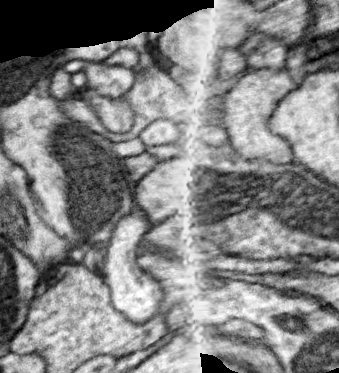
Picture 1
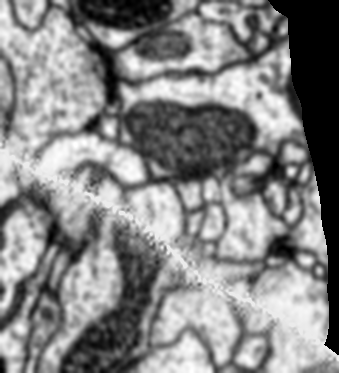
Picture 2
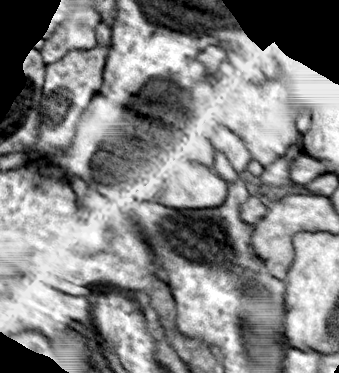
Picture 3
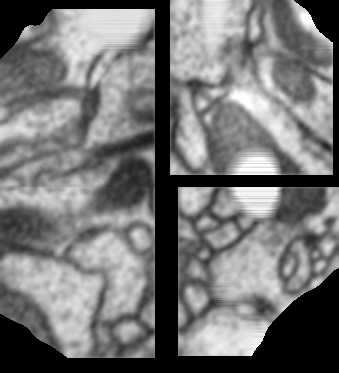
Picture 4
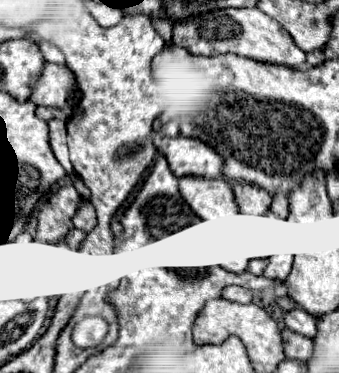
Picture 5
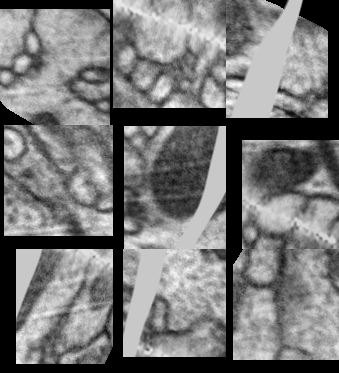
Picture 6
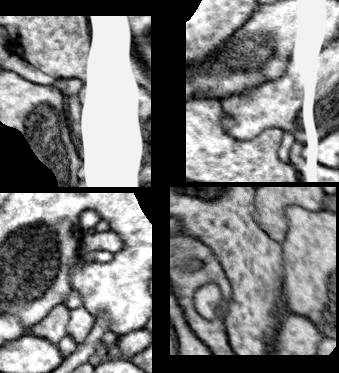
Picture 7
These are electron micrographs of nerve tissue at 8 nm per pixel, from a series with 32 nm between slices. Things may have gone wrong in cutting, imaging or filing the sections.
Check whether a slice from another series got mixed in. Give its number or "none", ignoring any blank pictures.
none

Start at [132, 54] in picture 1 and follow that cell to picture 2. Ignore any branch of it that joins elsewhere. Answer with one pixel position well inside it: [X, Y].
[292, 215]

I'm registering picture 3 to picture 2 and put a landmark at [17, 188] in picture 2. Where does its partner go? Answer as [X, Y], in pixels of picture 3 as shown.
[77, 297]

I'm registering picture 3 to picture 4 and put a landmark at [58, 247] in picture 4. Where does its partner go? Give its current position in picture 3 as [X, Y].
[274, 288]

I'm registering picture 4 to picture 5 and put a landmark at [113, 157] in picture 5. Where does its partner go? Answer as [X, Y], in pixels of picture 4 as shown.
[136, 100]

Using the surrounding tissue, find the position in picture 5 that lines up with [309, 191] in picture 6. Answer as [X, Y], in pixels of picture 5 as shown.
[171, 180]

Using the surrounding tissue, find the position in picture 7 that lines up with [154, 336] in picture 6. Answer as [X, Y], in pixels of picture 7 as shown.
[293, 127]

